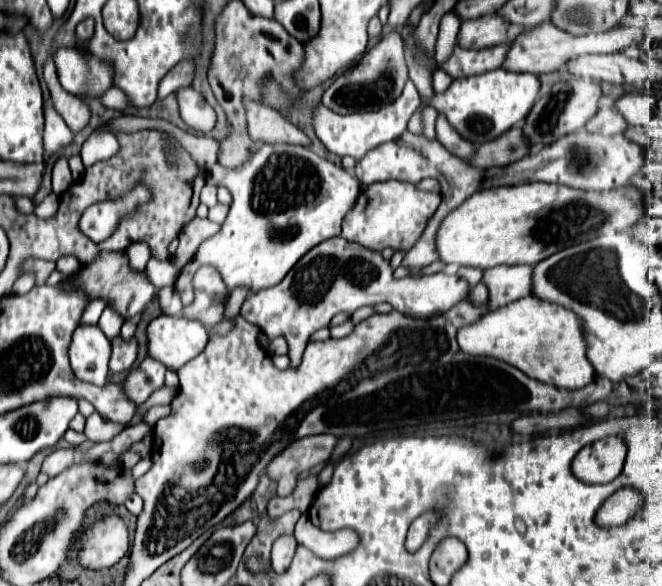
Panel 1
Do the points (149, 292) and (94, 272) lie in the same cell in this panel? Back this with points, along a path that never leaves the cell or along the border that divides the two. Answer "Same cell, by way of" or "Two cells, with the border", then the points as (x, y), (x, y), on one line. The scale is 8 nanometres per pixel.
Same cell, by way of (121, 276)

